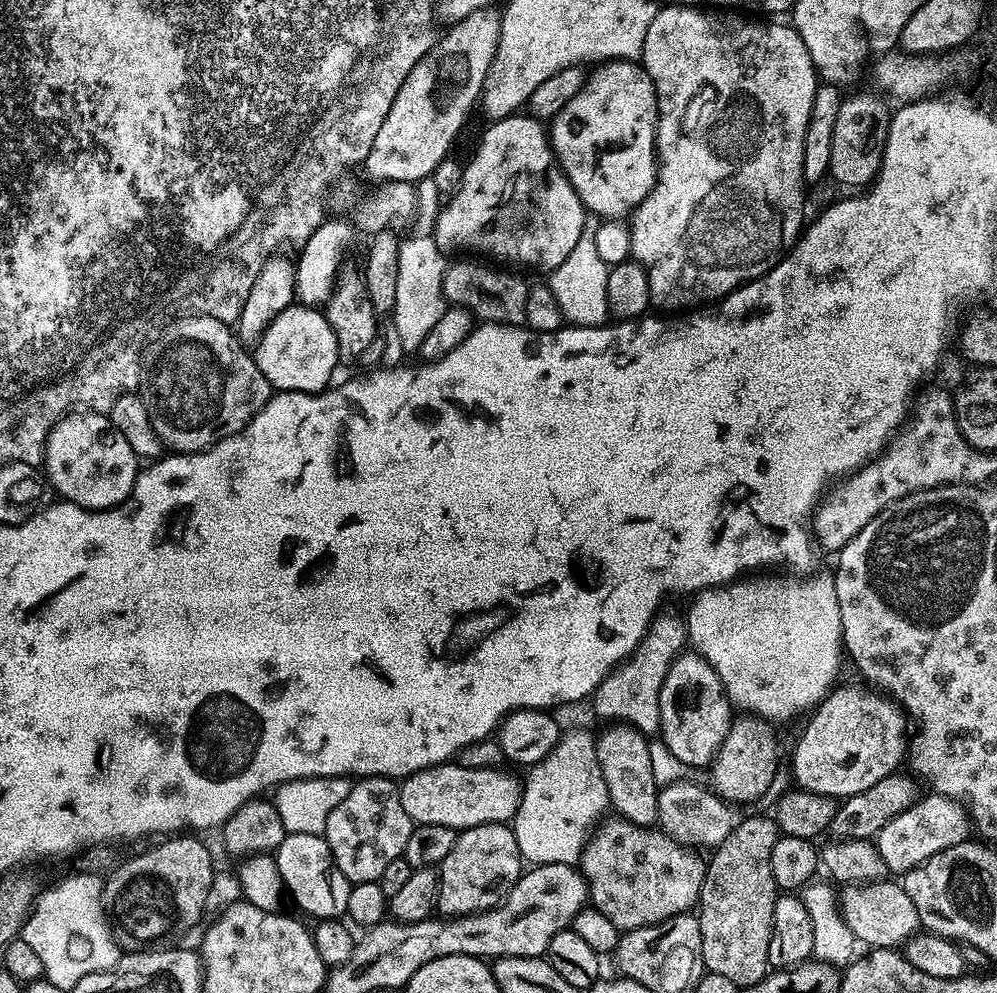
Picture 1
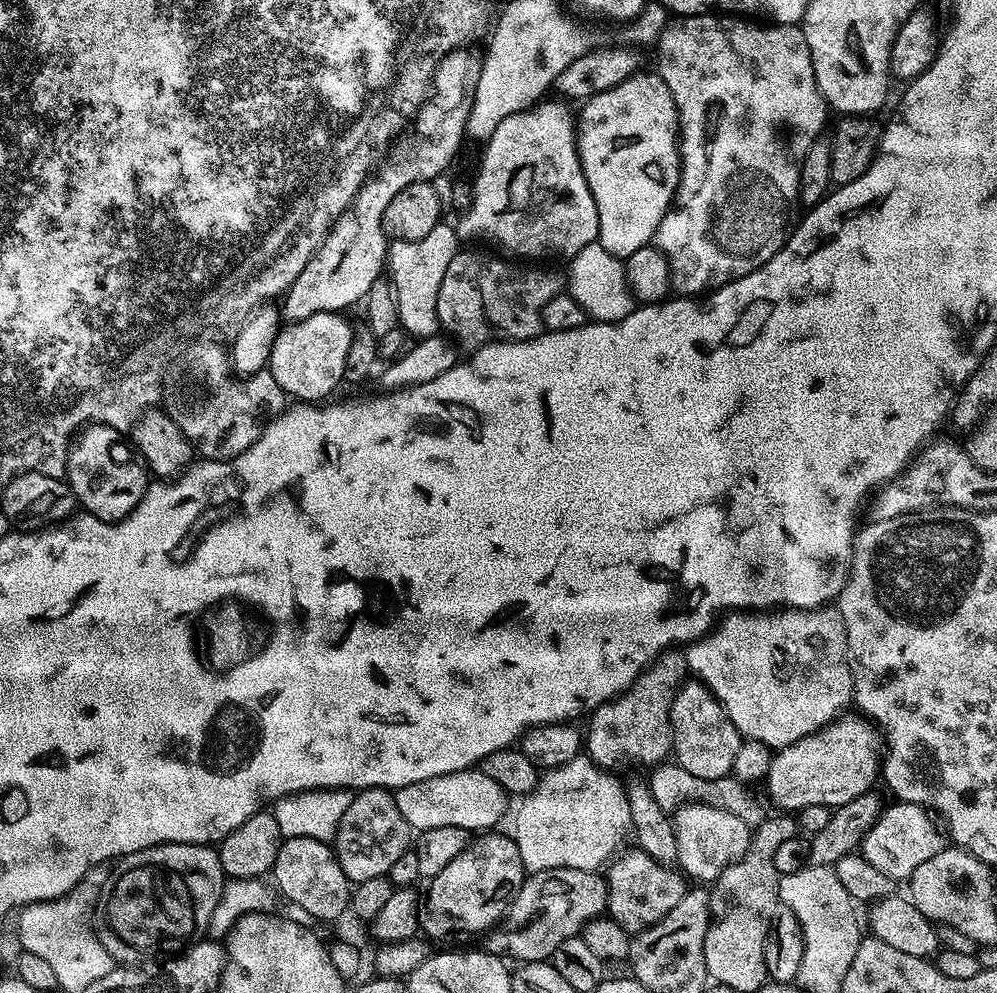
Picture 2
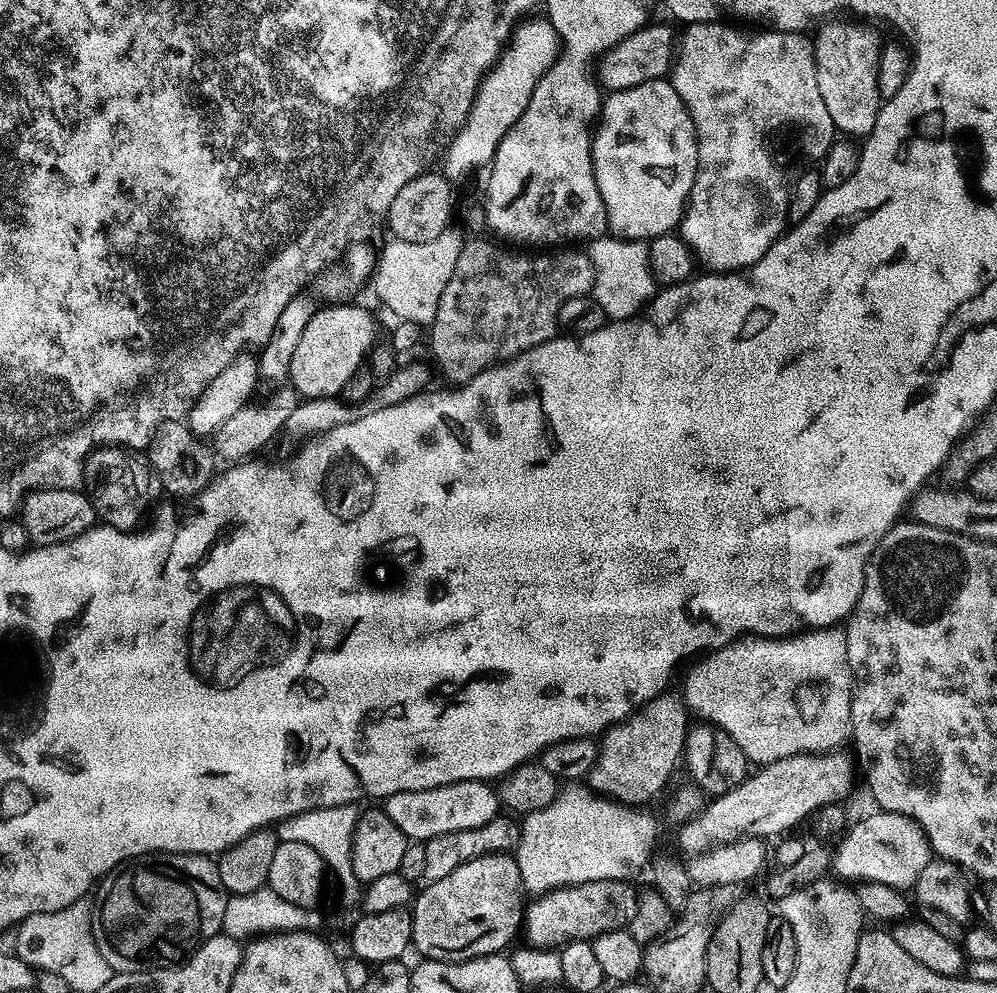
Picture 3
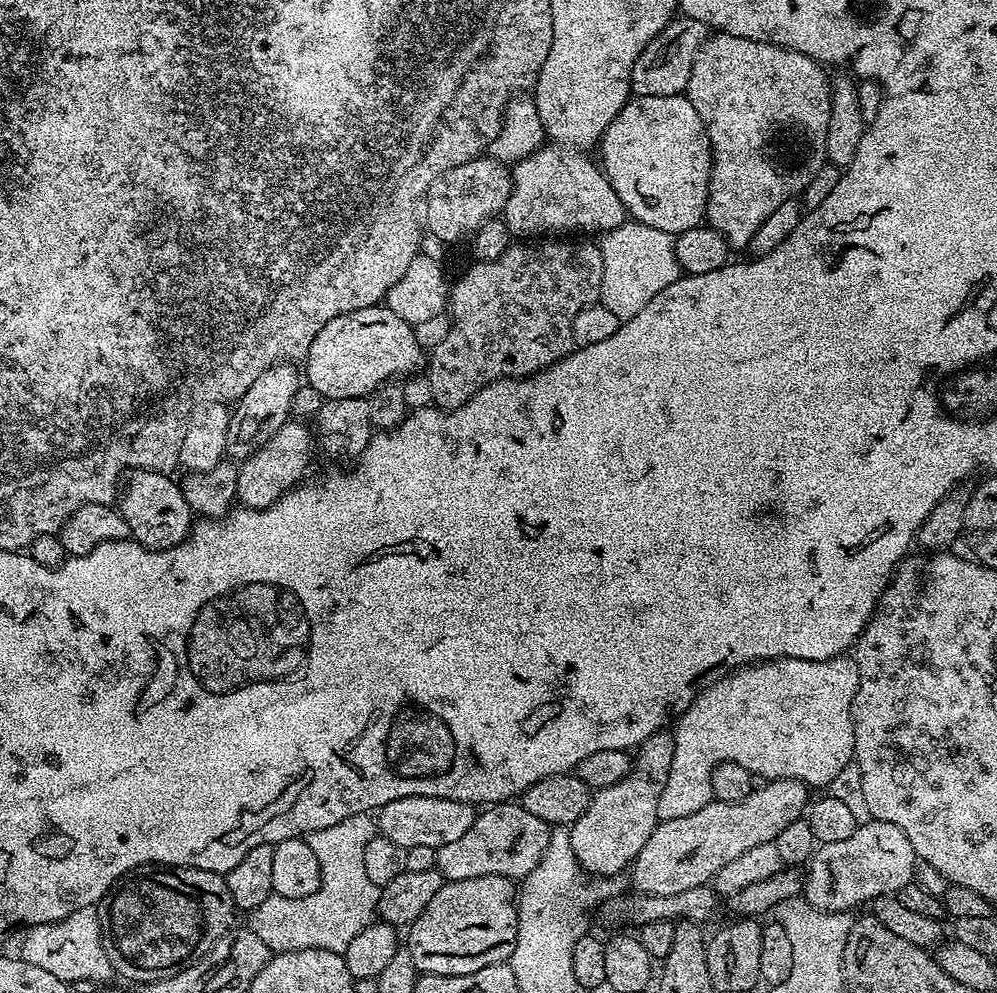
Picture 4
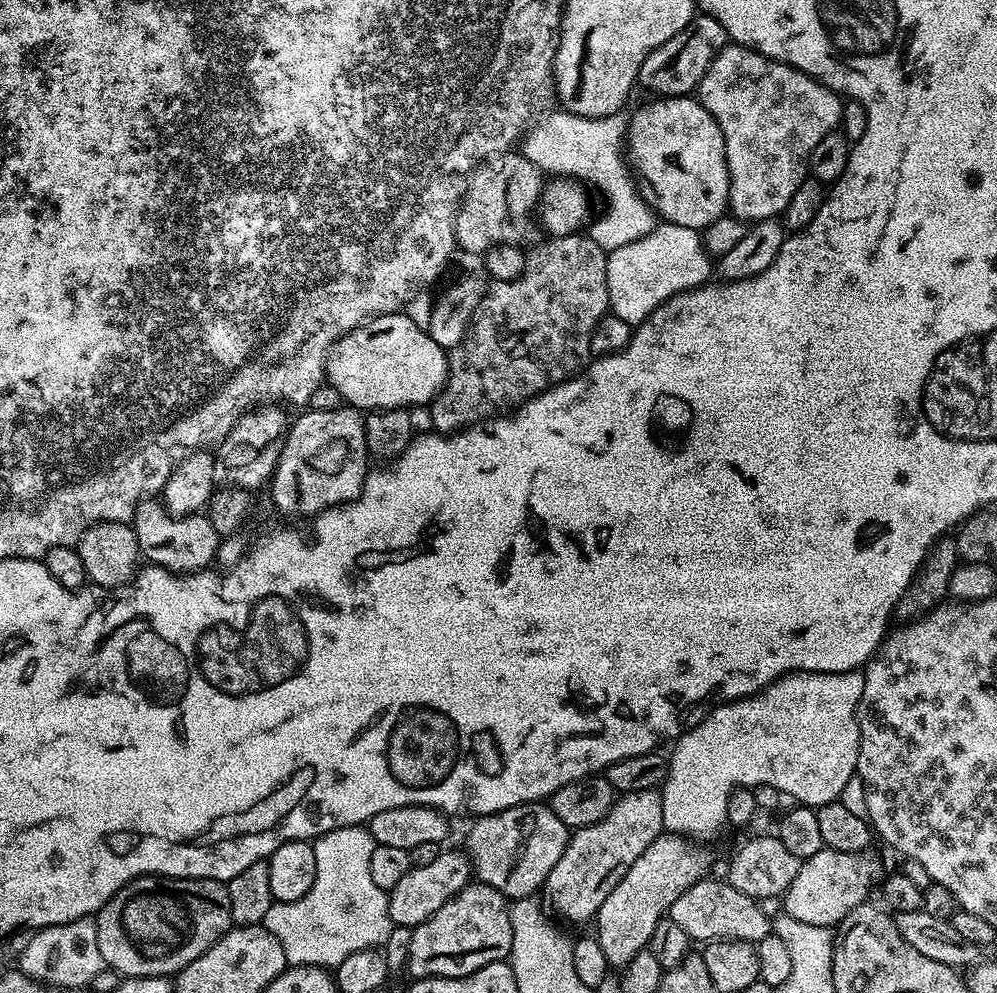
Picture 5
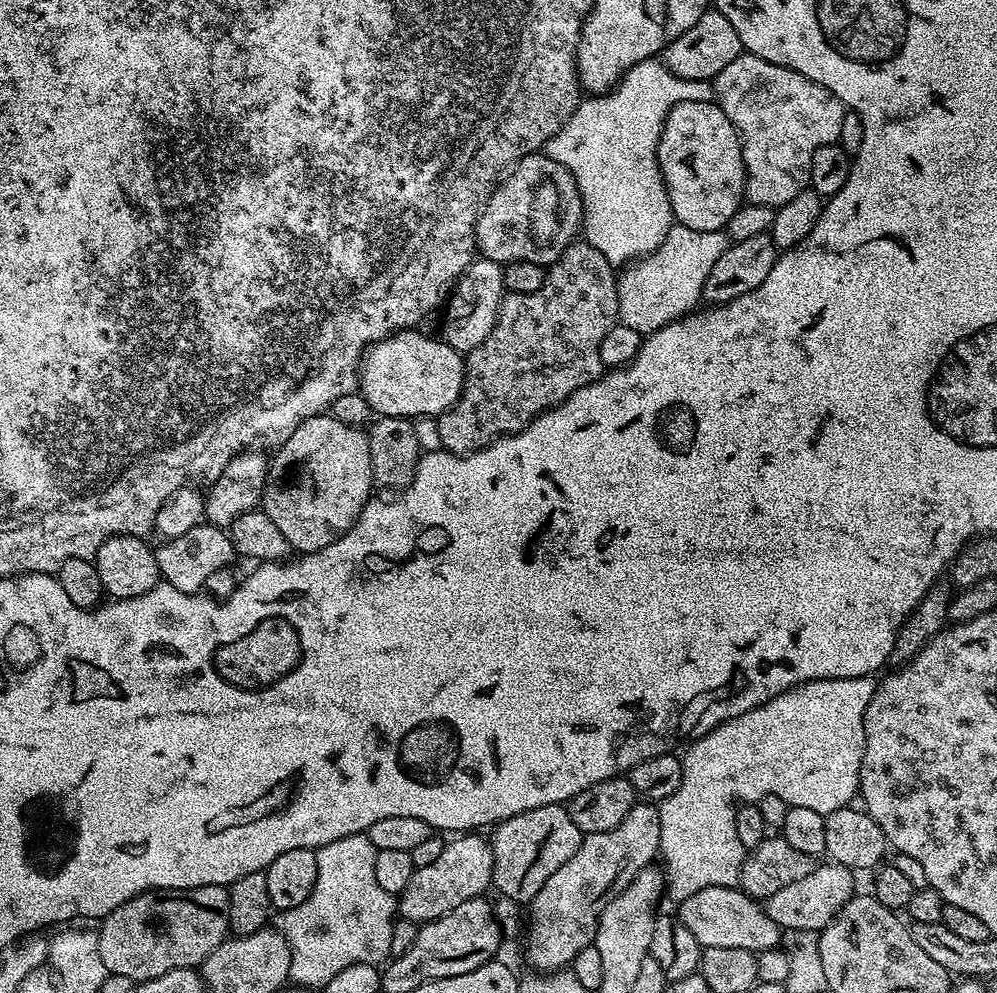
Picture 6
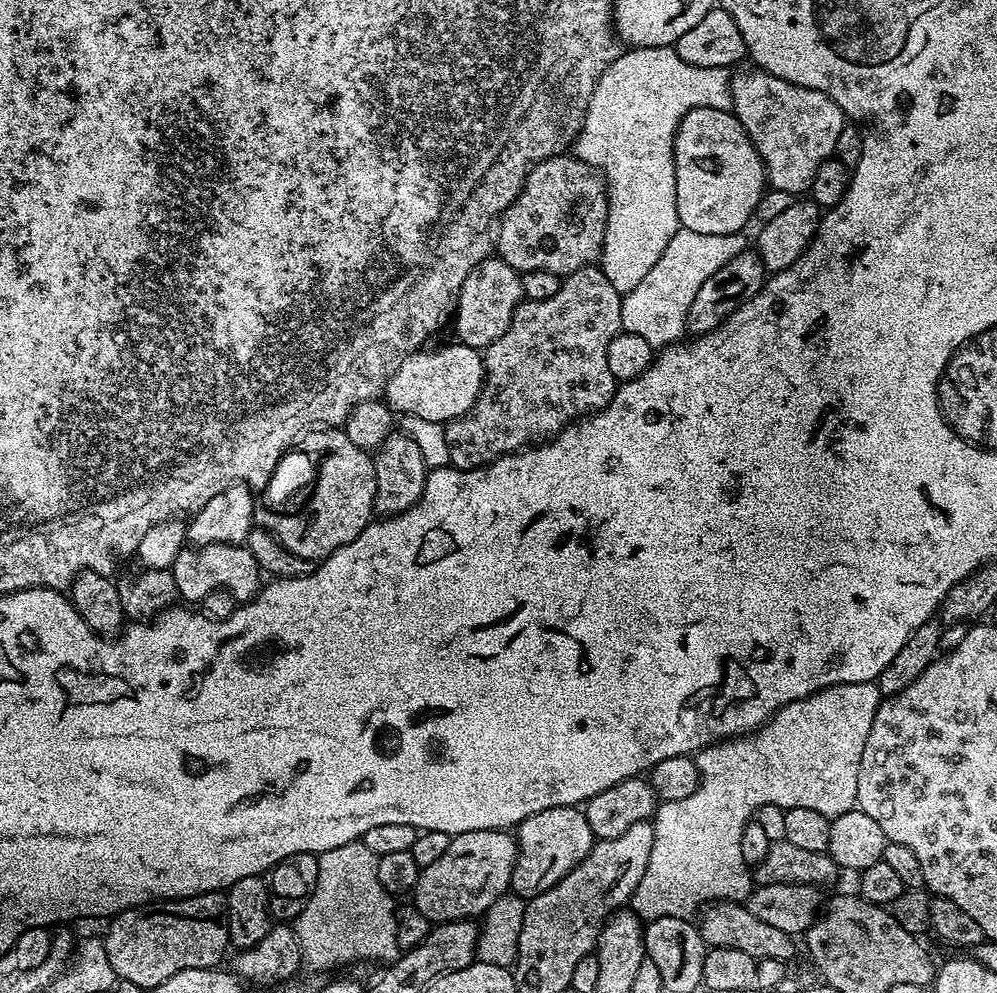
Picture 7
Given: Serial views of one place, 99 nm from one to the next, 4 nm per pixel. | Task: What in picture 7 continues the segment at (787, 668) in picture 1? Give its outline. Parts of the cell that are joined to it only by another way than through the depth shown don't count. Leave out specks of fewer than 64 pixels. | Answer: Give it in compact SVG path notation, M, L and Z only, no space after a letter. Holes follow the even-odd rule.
M876 682L835 684L782 706L782 710L775 712L760 728L707 744L695 753L700 775L698 790L679 802L663 802L657 807L651 821L654 850L650 850L646 874L632 895L631 911L641 921L647 922L667 916L688 918L693 915L692 911L695 913L701 906L718 900L743 901L753 891L754 876L746 870L740 839L742 830L762 806L782 809L803 806L830 818L853 811L858 798L858 766L862 762L862 750L866 746L866 738L870 738L870 726L874 726L874 714L881 699L880 685Z

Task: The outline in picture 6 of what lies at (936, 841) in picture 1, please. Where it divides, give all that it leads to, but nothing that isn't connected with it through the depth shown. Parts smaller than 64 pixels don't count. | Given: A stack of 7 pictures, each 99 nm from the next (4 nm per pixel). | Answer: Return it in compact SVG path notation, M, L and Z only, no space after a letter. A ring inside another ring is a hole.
M831 862L817 863L816 869L806 878L798 878L798 882L790 882L790 886L782 886L772 896L767 897L766 907L770 918L778 922L781 930L793 928L819 933L821 928L833 920L842 905L851 900L854 895L852 889L853 869Z

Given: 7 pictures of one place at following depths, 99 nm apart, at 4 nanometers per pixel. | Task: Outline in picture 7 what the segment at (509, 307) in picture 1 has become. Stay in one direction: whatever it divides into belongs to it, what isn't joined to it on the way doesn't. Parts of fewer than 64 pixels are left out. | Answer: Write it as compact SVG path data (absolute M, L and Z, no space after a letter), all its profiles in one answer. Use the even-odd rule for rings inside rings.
M587 264L585 268L574 270L569 276L563 277L560 281L560 289L556 294L541 300L525 299L514 310L512 321L504 336L498 338L494 343L483 349L484 358L484 385L480 387L478 398L466 414L458 418L447 421L444 424L447 449L449 451L449 465L453 468L461 468L468 472L471 468L487 468L498 458L509 456L512 452L522 452L525 448L539 446L556 436L563 428L569 424L605 408L616 393L618 381L614 374L610 374L610 366L606 366L606 350L610 347L610 342L622 331L620 323L622 322L622 306L620 305L622 293L610 284L610 280L603 272L600 266L596 264Z

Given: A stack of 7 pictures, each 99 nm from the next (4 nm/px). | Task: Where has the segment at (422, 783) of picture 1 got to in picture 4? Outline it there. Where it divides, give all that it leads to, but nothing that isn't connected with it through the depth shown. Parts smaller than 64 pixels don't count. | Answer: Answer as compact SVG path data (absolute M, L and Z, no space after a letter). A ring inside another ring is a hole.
M398 798L378 809L378 832L379 835L390 838L390 842L398 842L398 846L406 849L410 846L430 846L438 849L446 846L446 842L462 838L462 834L466 834L466 830L474 826L477 815L477 805L450 798Z

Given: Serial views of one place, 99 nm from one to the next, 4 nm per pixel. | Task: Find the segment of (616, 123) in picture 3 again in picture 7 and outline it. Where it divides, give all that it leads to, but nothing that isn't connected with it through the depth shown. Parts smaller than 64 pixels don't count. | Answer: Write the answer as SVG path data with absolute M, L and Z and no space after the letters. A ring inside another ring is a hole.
M695 108L682 118L674 138L680 228L698 234L744 232L766 191L764 163L735 112Z

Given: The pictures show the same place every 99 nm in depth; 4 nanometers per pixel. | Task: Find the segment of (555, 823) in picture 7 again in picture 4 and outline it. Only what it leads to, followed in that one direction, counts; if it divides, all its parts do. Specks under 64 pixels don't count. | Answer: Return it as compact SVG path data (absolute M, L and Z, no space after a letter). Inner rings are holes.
M518 802L493 804L477 815L474 826L470 826L462 838L446 842L446 846L436 849L435 871L445 881L505 876L510 881L520 882L530 874L530 870L534 870L534 866L538 866L548 845L549 835L549 824L530 814L530 810Z

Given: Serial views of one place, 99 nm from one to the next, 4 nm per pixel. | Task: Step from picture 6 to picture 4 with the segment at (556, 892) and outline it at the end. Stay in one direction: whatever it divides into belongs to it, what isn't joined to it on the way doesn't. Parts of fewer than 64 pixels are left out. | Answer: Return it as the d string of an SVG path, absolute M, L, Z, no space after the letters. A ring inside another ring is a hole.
M661 730L646 738L646 742L635 749L632 768L626 778L593 791L586 814L582 814L582 818L578 818L568 832L570 846L585 873L612 876L623 868L625 871L636 859L642 846L646 846L660 820L658 798L662 798L662 790L666 790L670 762L674 762L674 738L671 731Z

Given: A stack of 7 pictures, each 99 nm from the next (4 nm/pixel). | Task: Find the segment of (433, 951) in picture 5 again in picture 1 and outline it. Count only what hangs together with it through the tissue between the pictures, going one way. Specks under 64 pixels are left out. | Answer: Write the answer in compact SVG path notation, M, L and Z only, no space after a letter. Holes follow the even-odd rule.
M507 823L479 824L465 828L454 842L454 850L438 865L438 895L435 911L444 918L472 916L495 908L520 881L522 857L516 835Z

